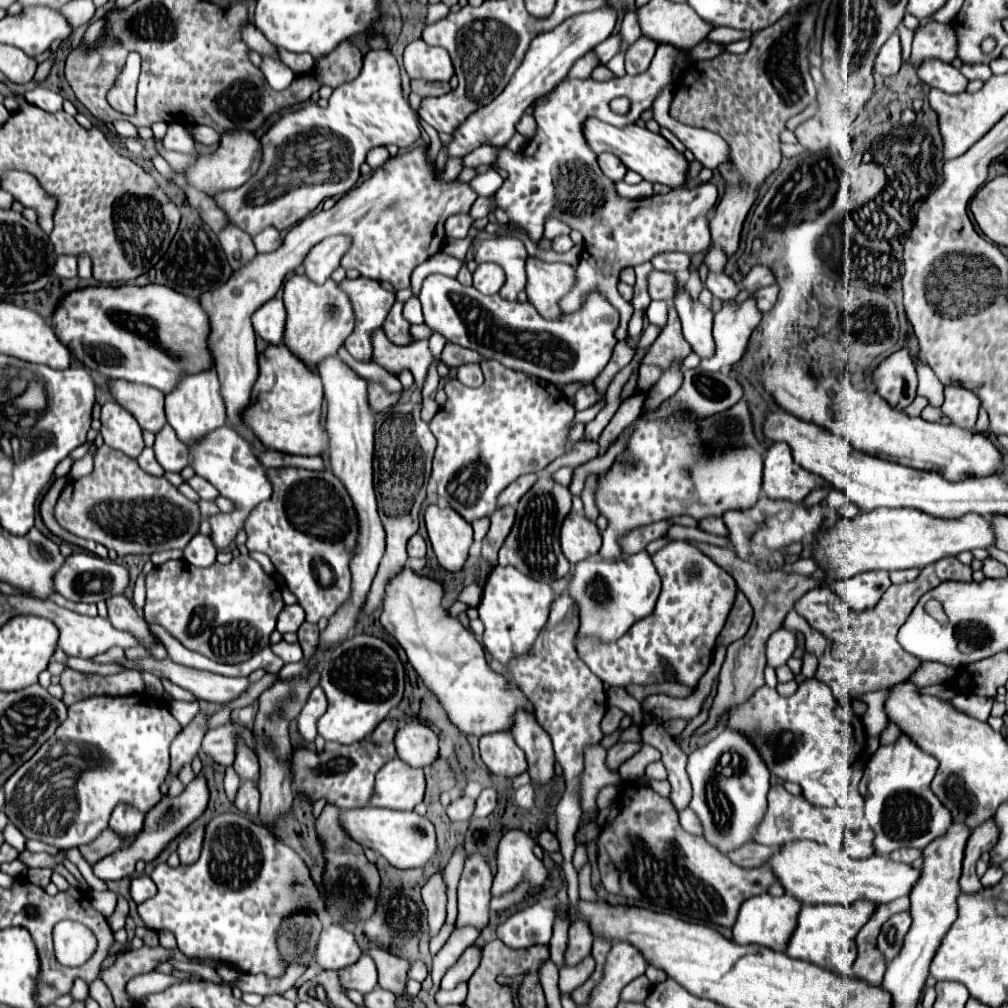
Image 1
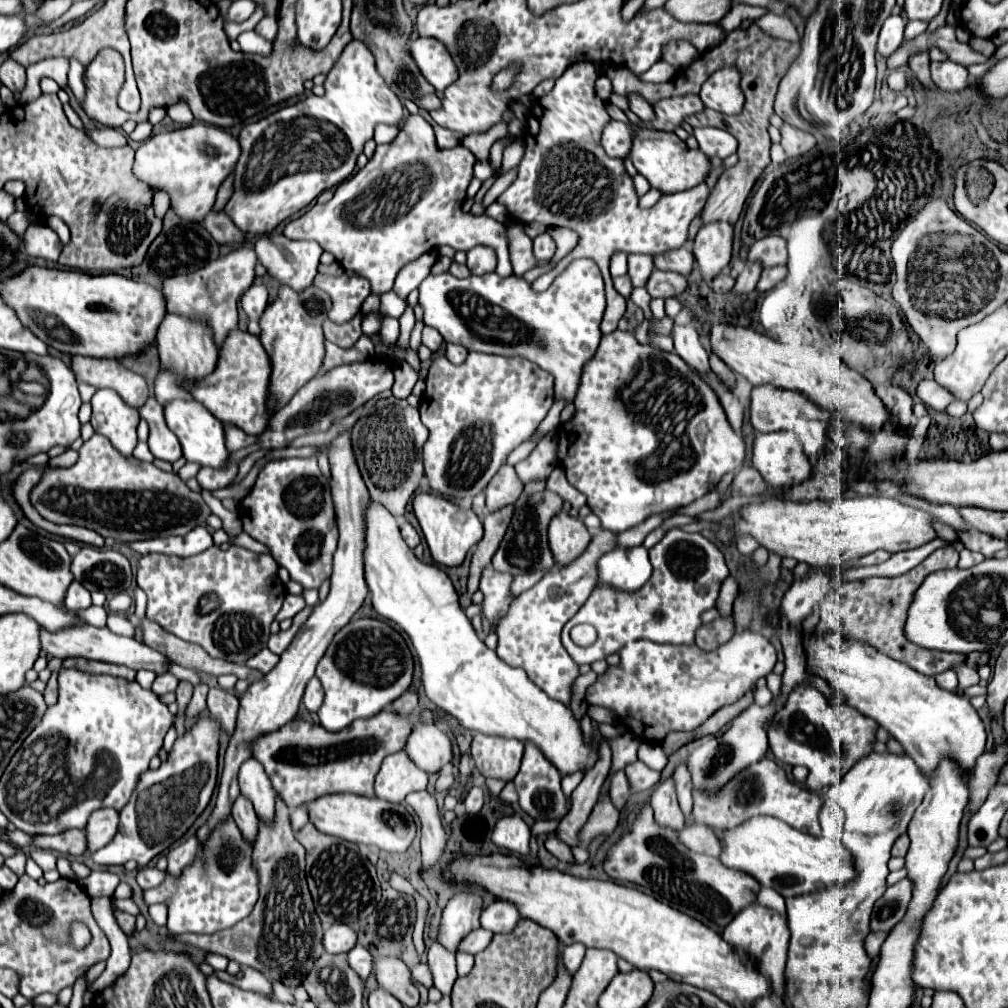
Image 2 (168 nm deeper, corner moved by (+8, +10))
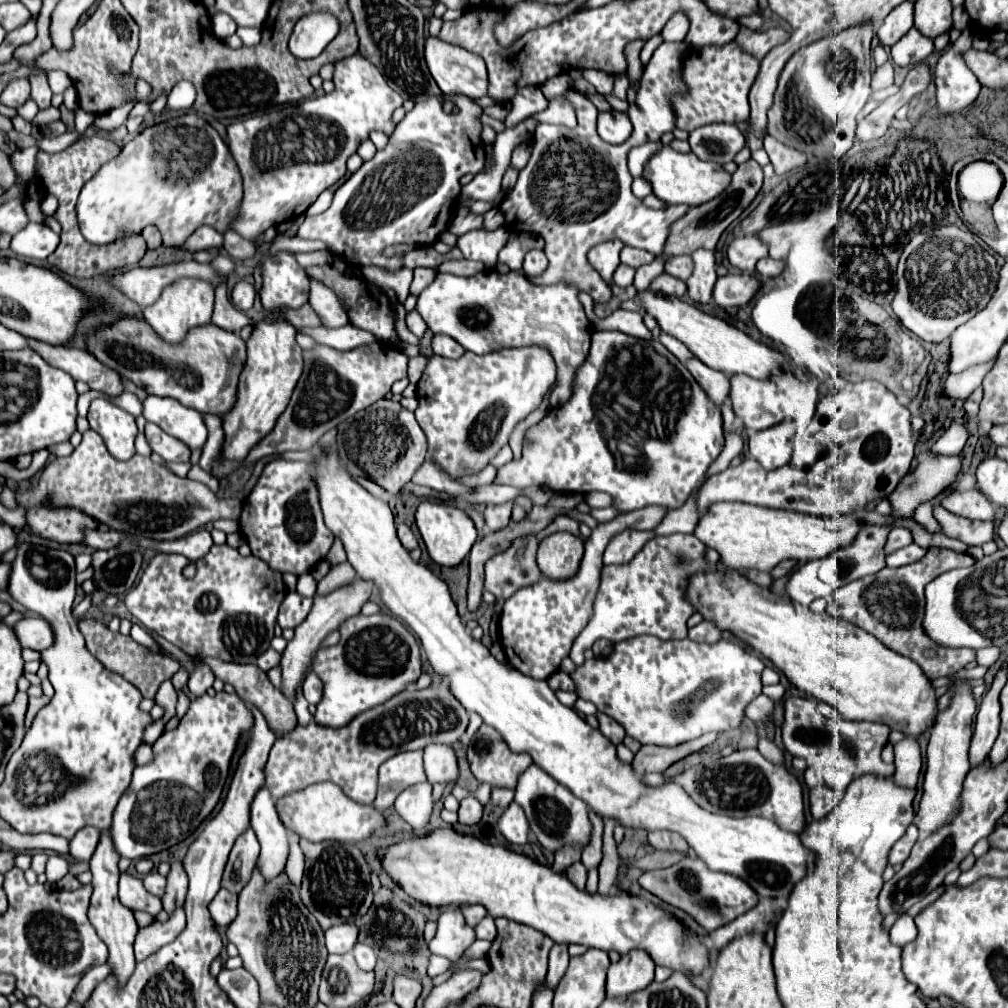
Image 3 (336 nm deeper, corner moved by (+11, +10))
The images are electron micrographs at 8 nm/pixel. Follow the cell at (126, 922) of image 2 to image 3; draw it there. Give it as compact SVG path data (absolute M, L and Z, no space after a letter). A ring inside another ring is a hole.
M108 830L102 832L102 838L98 842L96 854L90 858L90 872L92 872L92 900L90 900L90 908L88 908L88 918L92 922L92 926L96 928L98 936L104 940L104 944L108 946L108 964L112 966L112 974L118 976L120 982L126 982L128 976L132 974L136 960L134 960L134 938L138 932L138 924L132 916L132 912L120 904L118 900L118 854L112 848L112 840Z

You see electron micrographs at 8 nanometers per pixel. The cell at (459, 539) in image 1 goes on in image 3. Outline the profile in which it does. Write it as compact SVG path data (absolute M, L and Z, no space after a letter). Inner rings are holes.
M436 500L420 502L416 510L416 526L422 534L430 558L440 566L458 566L476 542L476 526L472 518L464 510L448 502L436 502Z

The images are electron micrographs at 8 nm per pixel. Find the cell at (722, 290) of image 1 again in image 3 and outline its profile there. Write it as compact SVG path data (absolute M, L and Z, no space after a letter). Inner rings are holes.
M728 274L728 276L718 278L712 298L722 308L744 306L746 302L750 302L750 298L754 296L758 288L760 288L760 282L754 276Z

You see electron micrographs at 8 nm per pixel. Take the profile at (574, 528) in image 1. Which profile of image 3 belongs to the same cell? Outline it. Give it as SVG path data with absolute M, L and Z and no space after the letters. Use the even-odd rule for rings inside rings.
M554 532L540 542L538 566L548 578L568 578L580 566L584 542L570 532Z

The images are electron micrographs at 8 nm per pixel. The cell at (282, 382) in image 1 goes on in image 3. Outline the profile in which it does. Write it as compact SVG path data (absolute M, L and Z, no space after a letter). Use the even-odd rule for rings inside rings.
M124 318L110 328L100 328L88 338L88 350L100 362L130 378L154 396L170 396L202 414L224 416L236 404L240 372L246 362L246 342L214 324L192 328L178 346L162 342L144 320Z

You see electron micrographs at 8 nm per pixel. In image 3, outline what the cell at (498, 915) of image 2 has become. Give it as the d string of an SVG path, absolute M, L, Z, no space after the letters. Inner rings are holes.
M472 904L472 906L462 906L462 912L464 912L464 918L470 926L476 926L482 918L488 916L488 910L484 910L484 906L480 904Z

